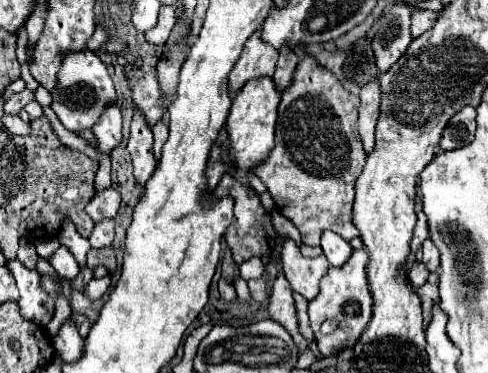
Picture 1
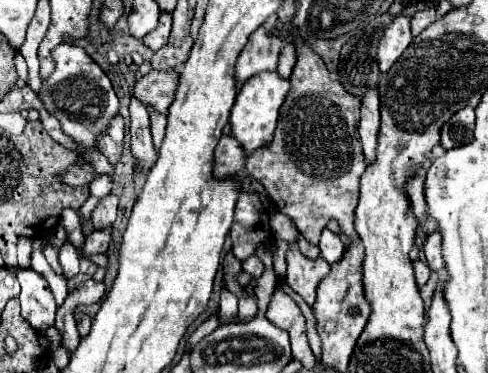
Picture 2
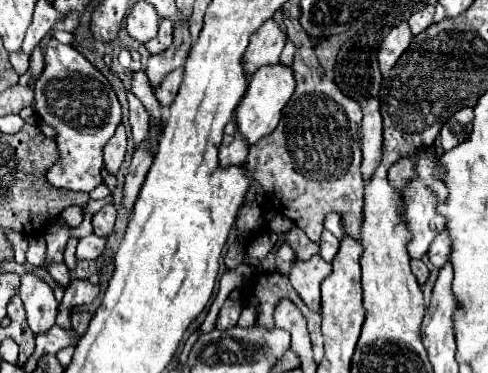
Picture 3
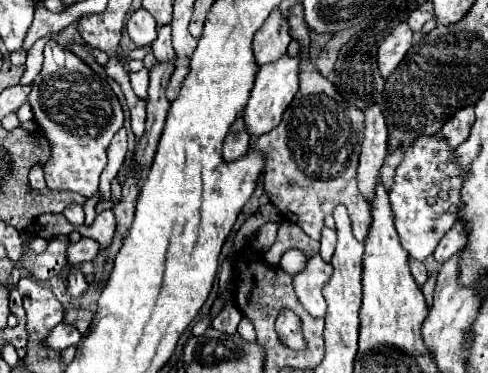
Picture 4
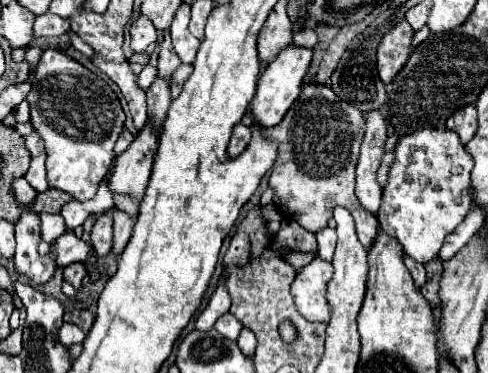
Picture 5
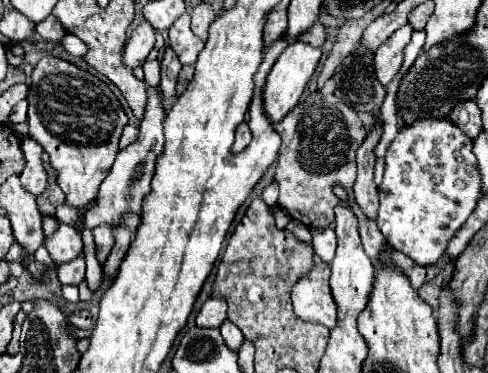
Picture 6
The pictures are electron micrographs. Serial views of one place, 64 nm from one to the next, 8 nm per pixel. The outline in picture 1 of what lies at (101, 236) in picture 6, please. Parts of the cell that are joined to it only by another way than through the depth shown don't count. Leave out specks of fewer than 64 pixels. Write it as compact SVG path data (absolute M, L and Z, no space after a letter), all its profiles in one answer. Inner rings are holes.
M108 188L100 194L94 194L94 198L86 206L86 214L94 222L100 222L100 220L106 220L106 218L116 218L118 206L120 206L120 194L112 188Z

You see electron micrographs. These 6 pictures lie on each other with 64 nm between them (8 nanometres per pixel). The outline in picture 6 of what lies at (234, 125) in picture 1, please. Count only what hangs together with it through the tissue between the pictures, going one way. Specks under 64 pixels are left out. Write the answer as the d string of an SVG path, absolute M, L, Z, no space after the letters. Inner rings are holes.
M294 42L282 52L282 56L276 60L272 72L266 78L266 88L264 88L264 108L272 122L280 122L298 104L304 88L308 86L312 74L316 72L320 58L322 58L322 50L306 42Z

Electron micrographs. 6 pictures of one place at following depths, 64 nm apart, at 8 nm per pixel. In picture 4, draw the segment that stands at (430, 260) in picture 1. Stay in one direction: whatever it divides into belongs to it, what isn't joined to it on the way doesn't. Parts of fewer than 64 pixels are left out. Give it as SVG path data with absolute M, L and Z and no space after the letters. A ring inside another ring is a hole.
M460 222L450 232L446 232L446 236L440 240L440 244L438 244L436 252L434 252L434 258L442 264L452 254L456 254L458 250L462 250L466 242L468 242L468 228L466 228L464 222Z

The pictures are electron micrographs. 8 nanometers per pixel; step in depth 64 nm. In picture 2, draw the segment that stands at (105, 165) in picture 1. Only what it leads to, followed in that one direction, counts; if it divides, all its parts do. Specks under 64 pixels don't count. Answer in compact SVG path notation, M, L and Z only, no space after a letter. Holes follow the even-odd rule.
M97 174L94 182L90 184L91 195L107 195L112 190L112 180L106 174Z

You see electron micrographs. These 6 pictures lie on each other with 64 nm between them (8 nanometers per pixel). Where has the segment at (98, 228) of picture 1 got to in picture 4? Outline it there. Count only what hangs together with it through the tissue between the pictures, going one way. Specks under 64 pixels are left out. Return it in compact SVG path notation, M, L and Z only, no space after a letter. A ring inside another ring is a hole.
M82 238L80 242L68 242L66 244L66 264L82 264L90 262L98 254L98 244L90 238Z

